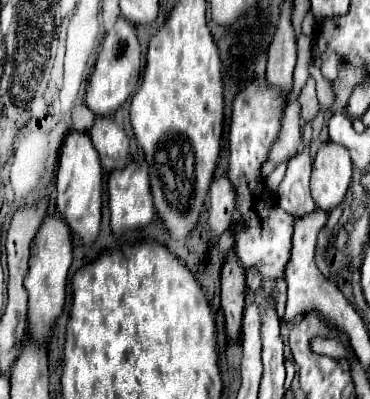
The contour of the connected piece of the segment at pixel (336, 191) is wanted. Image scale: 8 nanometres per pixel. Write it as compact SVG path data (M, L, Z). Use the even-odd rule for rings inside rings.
M332 141L324 143L314 157L310 179L310 191L312 199L316 201L316 207L326 213L338 207L346 197L350 177L352 161L348 149Z

